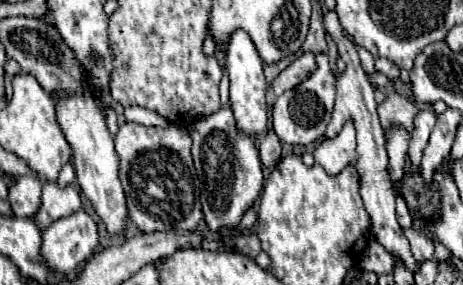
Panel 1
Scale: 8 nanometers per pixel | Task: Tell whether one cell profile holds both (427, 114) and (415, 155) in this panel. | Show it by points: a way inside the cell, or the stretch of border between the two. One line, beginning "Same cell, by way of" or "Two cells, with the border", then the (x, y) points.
Same cell, by way of (418, 134)

